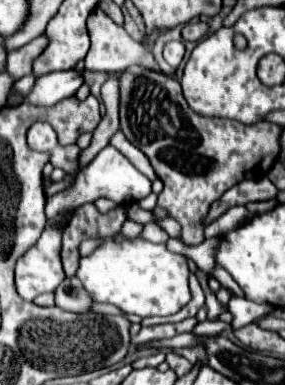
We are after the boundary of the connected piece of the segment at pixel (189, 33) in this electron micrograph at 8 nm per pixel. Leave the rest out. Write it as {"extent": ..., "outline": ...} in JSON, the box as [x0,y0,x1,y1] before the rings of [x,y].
{"extent":[183,22,209,40],"outline":[[[191,22],[183,26],[183,38],[185,40],[201,40],[209,32],[209,22]]]}

